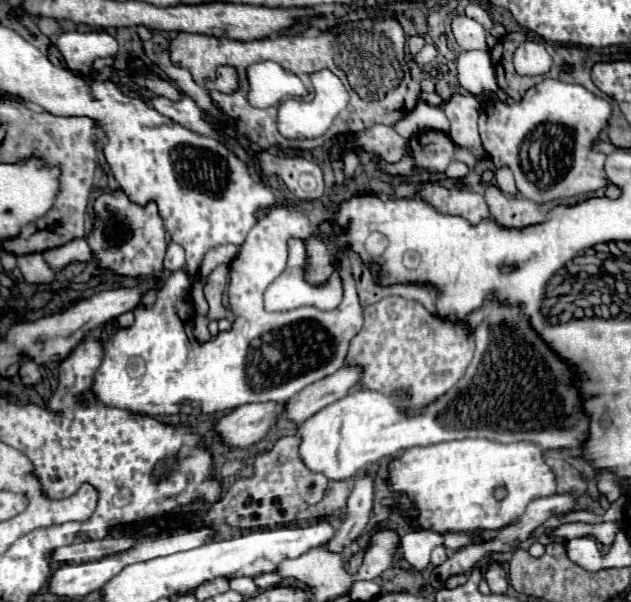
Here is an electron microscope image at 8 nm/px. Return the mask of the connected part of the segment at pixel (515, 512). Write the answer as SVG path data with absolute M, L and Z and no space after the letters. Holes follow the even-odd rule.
M463 438L463 440L433 444L433 446L411 448L389 464L389 482L391 482L391 490L409 494L409 498L417 504L419 514L413 522L419 524L423 530L433 530L439 534L505 528L507 524L517 522L519 516L523 516L525 506L531 498L551 496L555 494L555 488L557 488L555 472L545 462L543 448L531 442L501 444L501 442L487 440L487 438ZM499 482L507 486L507 498L501 502L493 498L493 490Z

